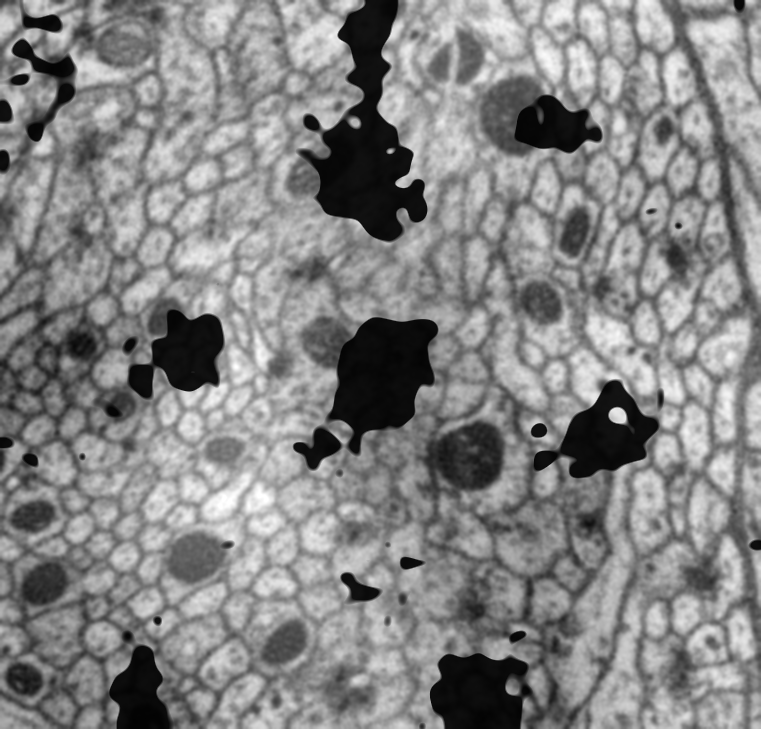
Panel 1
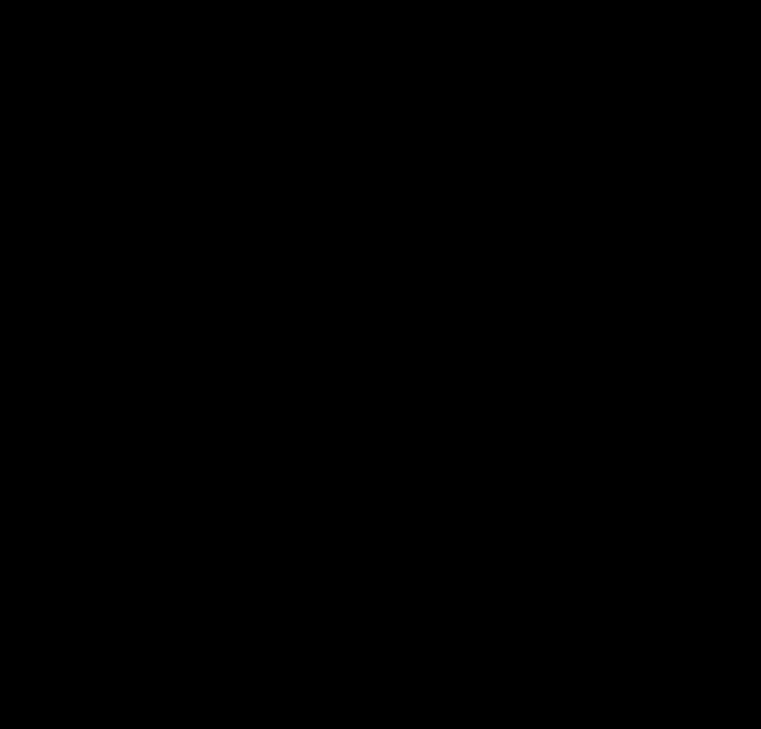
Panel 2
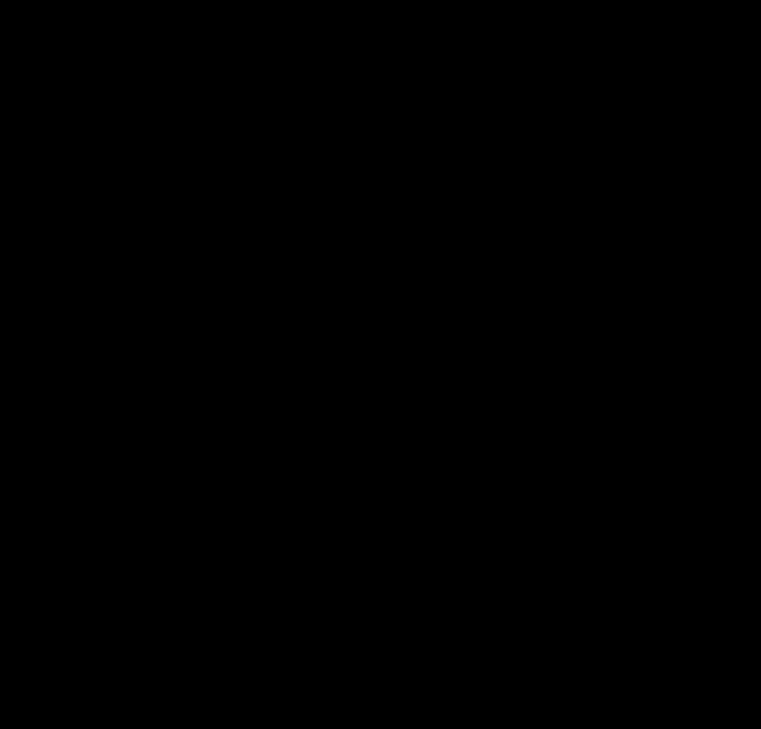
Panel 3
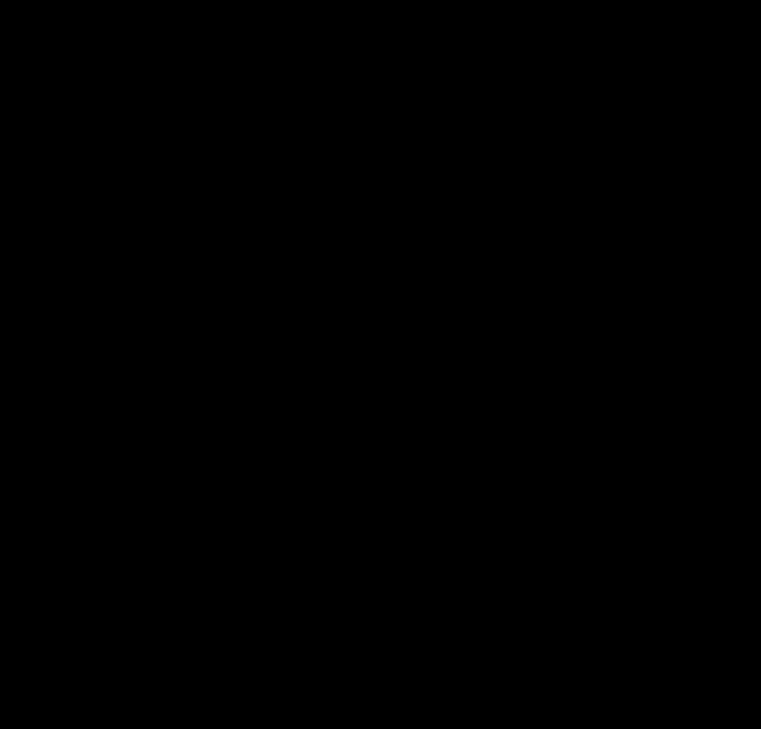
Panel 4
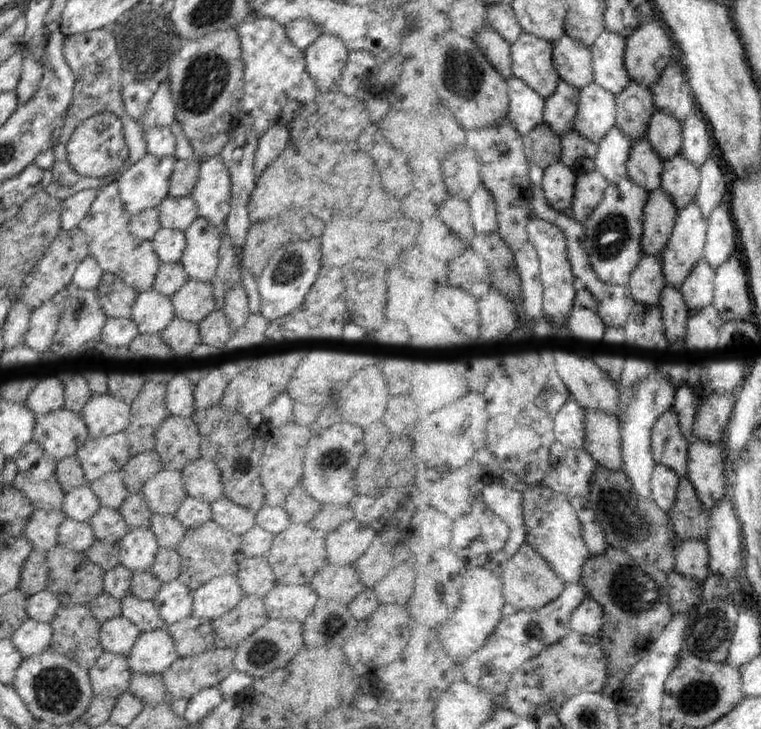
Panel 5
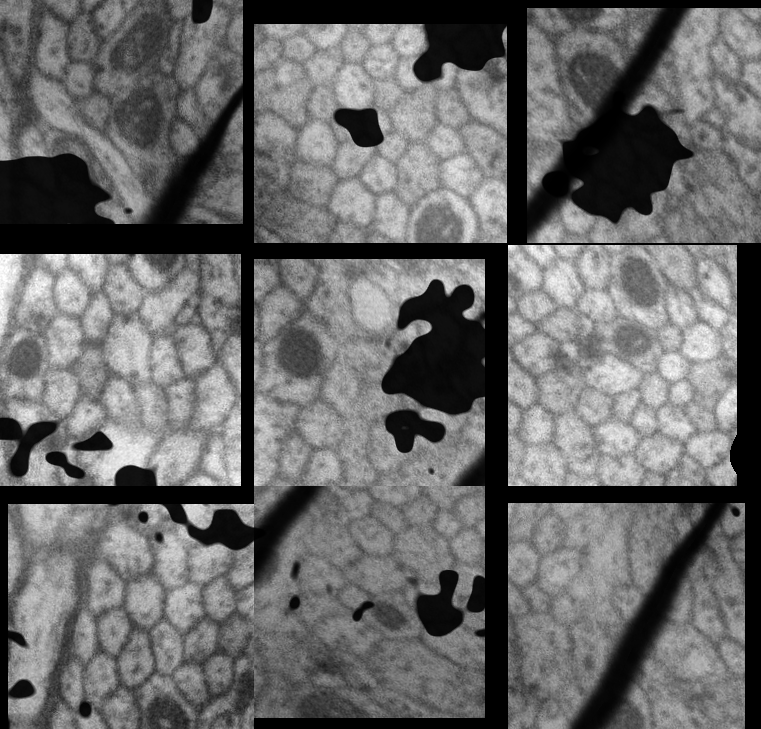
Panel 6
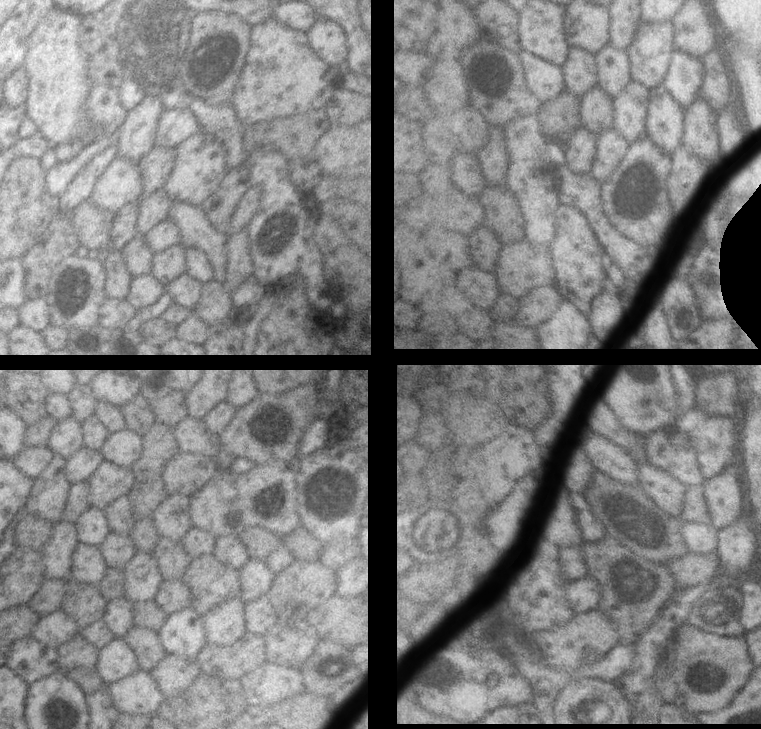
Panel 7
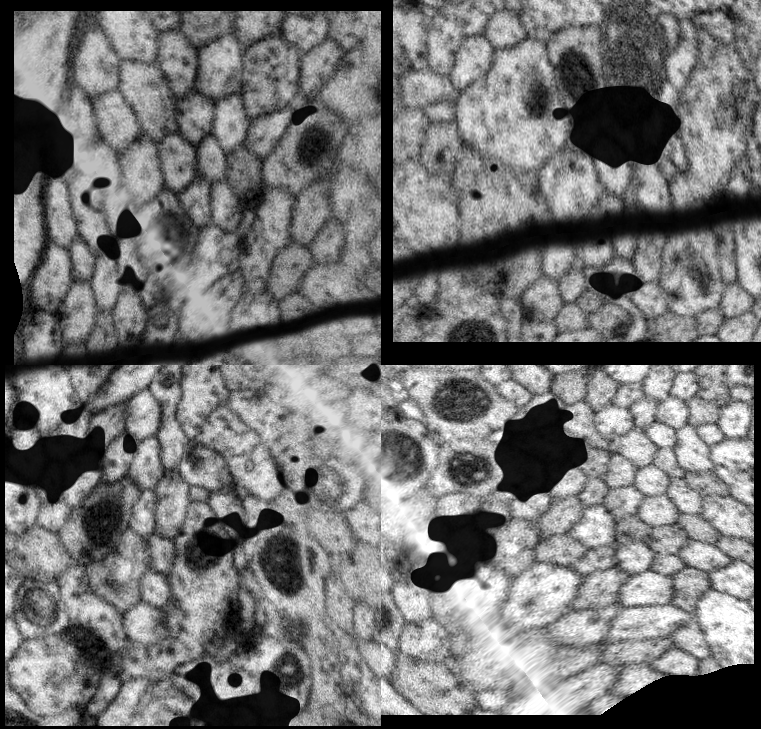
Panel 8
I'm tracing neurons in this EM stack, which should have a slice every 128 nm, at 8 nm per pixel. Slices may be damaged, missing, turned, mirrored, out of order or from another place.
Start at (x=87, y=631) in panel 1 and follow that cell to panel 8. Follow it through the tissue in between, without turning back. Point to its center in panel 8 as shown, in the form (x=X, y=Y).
(x=647, y=590)

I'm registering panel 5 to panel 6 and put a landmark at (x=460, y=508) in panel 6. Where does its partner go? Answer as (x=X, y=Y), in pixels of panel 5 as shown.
(x=263, y=505)

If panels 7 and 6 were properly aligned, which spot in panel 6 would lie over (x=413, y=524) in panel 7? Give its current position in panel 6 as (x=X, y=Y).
(x=350, y=499)

